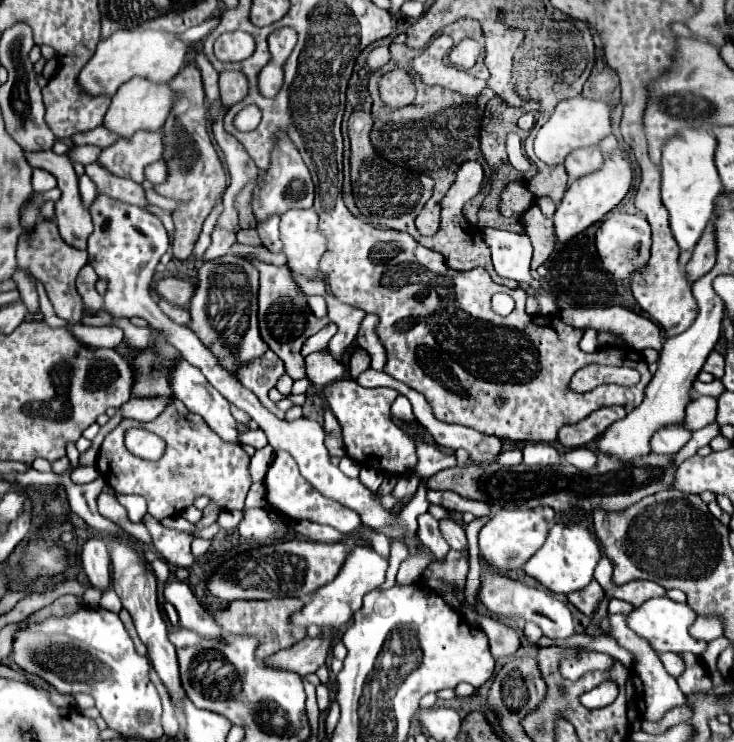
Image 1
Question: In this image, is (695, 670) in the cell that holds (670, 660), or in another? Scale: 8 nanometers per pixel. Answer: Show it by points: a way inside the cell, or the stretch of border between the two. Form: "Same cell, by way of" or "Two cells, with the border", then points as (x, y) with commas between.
Two cells, with the border (677, 679), (682, 675), (682, 672), (684, 672), (685, 670), (685, 662), (680, 655)

